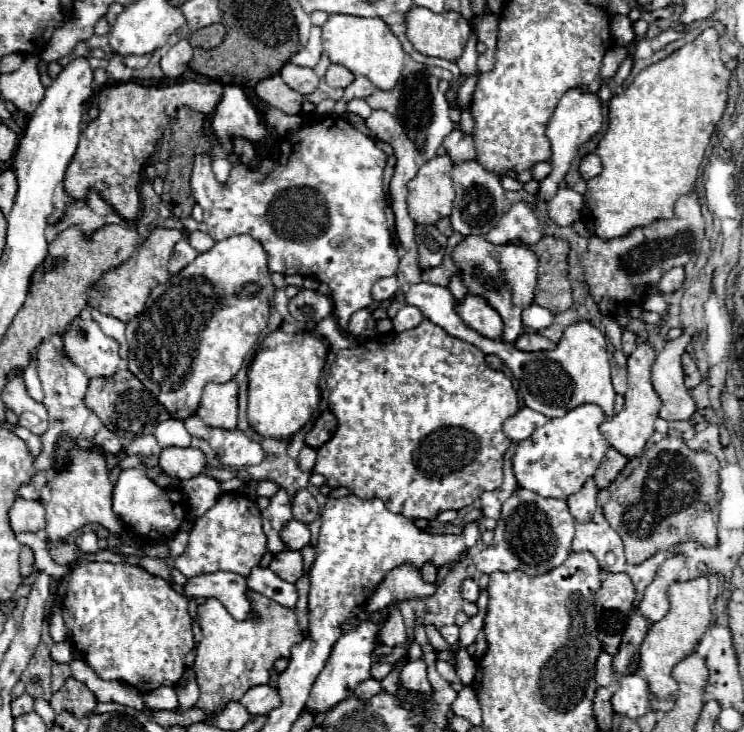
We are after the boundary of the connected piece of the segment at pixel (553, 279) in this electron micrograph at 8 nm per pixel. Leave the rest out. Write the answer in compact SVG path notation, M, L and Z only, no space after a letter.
M543 236L531 246L531 250L539 258L535 304L547 308L551 314L567 312L573 306L569 282L569 242L555 236Z

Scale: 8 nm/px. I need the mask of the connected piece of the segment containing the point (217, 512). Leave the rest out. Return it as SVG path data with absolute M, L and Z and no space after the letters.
M229 492L221 494L217 504L195 520L187 550L171 564L187 578L219 570L247 576L251 568L259 564L265 552L267 552L267 536L263 534L261 514L257 504L239 492Z

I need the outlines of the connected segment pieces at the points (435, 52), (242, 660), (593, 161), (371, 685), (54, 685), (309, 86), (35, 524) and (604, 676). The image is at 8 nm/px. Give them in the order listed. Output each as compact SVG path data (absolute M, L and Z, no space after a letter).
M413 6L407 14L405 14L405 36L407 40L413 44L413 48L425 56L437 56L437 58L445 58L445 60L457 60L463 54L465 42L469 38L469 24L467 20L459 14L459 12L443 12L443 14L435 14L423 6Z
M251 590L247 596L251 614L243 622L235 620L215 598L203 600L197 608L203 632L203 640L195 652L195 674L201 690L197 706L213 714L219 714L231 700L241 700L249 688L267 684L275 660L281 656L289 658L291 648L303 640L295 610L287 610L275 600Z
M597 154L585 156L583 162L581 162L581 166L579 166L579 172L581 172L581 178L585 182L589 182L595 176L599 176L601 174L601 160L599 160L599 156Z
M367 678L365 682L361 682L361 684L355 688L355 696L357 696L359 700L371 700L379 690L381 690L379 682L377 682L375 678Z
M55 664L52 668L51 690L53 690L53 692L61 690L61 686L65 684L65 680L67 680L69 676L71 676L69 664Z
M287 64L281 70L281 78L285 80L287 86L297 90L299 94L311 94L317 90L317 84L319 84L319 78L311 68L303 68L295 64Z
M17 498L9 510L13 532L39 532L45 528L45 510L39 500Z
M601 652L597 658L597 666L595 666L595 680L599 686L609 686L615 678L615 670L611 666L613 656L607 652Z

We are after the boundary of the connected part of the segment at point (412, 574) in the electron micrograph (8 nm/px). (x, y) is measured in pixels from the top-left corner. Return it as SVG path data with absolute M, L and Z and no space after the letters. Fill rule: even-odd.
M403 564L385 574L383 582L375 590L375 594L367 600L367 604L361 606L361 610L363 612L383 610L389 604L397 604L401 600L433 596L435 590L437 590L435 584L427 584L421 580L421 574L415 566Z

